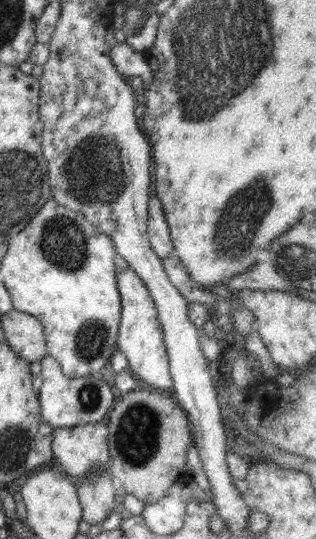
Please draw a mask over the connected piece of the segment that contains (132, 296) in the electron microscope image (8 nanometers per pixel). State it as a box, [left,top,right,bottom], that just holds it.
[117,268,173,394]

